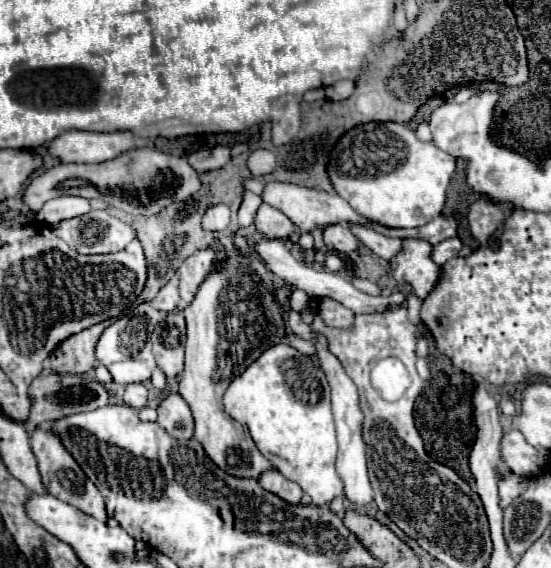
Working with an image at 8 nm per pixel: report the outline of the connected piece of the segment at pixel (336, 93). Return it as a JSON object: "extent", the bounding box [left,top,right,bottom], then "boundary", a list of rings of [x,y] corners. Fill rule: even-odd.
{"extent":[326,81,354,99],"boundary":[[[340,81],[340,83],[334,83],[330,87],[326,87],[326,97],[328,99],[342,99],[342,97],[348,97],[354,89],[354,81]]]}

